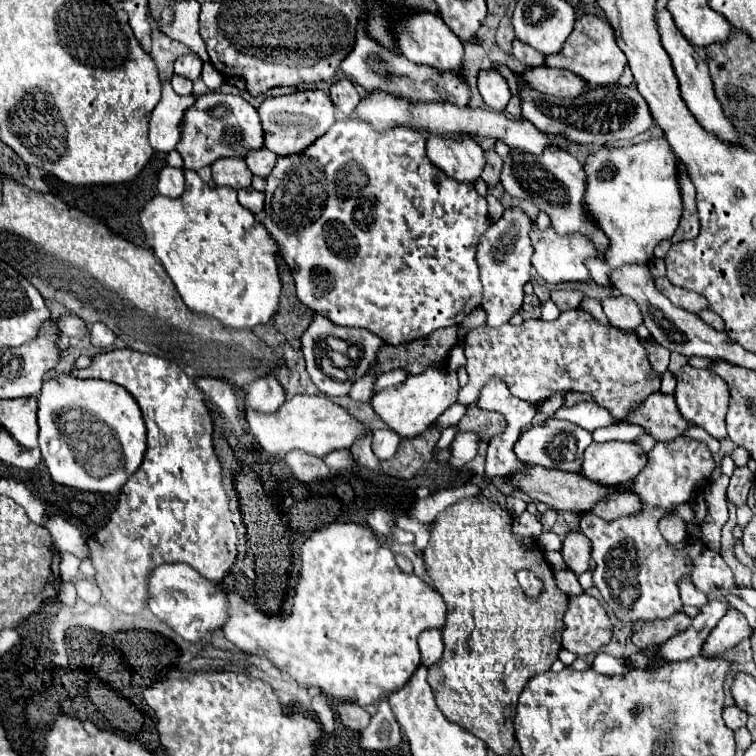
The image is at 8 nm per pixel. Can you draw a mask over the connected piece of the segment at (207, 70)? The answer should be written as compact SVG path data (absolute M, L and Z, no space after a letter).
M211 62L203 65L201 78L210 90L217 90L224 81L223 74L218 72Z

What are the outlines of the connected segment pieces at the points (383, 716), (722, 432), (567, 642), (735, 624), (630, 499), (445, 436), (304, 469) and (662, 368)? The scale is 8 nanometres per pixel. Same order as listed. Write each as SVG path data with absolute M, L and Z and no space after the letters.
M384 698L378 706L378 712L372 716L370 724L360 732L360 748L368 752L380 752L396 748L400 742L402 742L400 728Z
M692 366L680 368L674 398L676 398L680 414L688 422L704 428L716 440L726 438L726 414L728 414L730 394L728 394L728 384L716 372L712 372L712 370L696 370Z
M572 596L568 612L564 614L566 630L562 634L562 646L576 656L592 654L610 642L610 620L602 604L588 596Z
M730 608L724 614L724 618L716 624L716 628L710 632L710 636L706 638L706 642L702 646L702 656L704 658L718 658L722 652L734 648L744 638L750 638L752 632L754 630L750 628L744 614Z
M624 492L624 494L610 496L606 500L600 500L592 508L592 512L604 520L614 520L614 518L622 518L622 516L636 516L636 512L640 512L640 508L642 508L640 502L642 500L636 498L636 494Z
M446 428L446 430L442 430L440 440L436 442L436 446L434 446L434 450L432 450L432 456L436 456L442 448L450 446L450 444L452 444L452 440L454 440L454 436L456 436L456 430L454 430L454 428Z
M288 452L286 454L286 464L292 468L296 468L296 478L300 482L312 482L316 478L326 478L330 476L330 468L326 466L326 462L318 456L312 456L312 454L306 454L306 452Z
M640 338L640 342L648 352L648 360L650 360L652 368L654 368L658 376L662 377L663 373L668 369L671 352L661 345L650 344L646 339Z

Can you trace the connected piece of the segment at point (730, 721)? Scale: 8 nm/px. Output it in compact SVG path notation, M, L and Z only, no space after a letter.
M738 706L724 708L724 722L730 730L738 730L738 728L746 726L746 720L748 720L748 714L744 710L740 710Z

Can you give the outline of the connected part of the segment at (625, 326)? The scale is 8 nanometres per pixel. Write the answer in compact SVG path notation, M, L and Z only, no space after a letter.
M610 296L606 300L602 300L602 308L604 314L610 322L610 326L622 330L622 332L632 332L642 324L642 314L640 308L636 306L636 302L632 298L626 296Z

